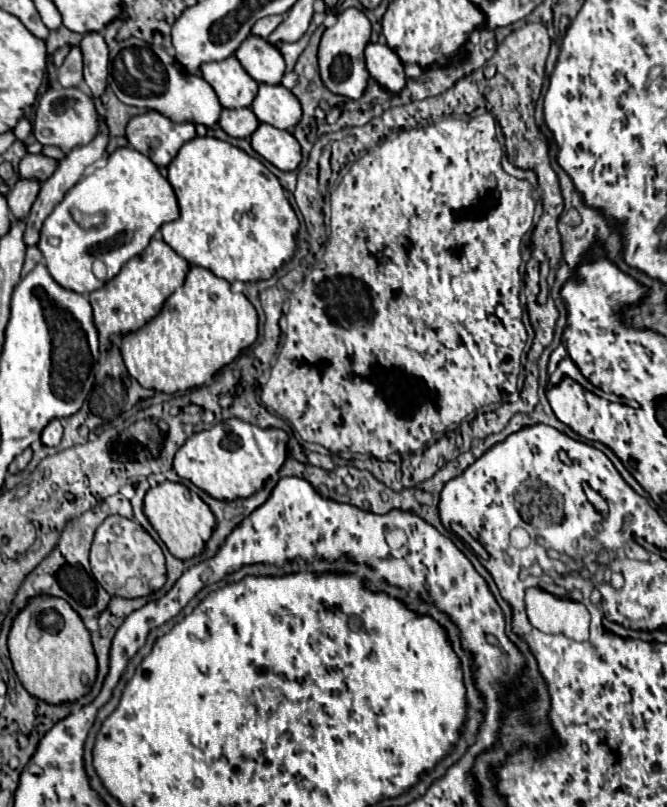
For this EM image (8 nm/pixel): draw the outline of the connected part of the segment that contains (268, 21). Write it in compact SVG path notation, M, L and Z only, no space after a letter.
M267 16L267 18L257 20L255 26L253 26L253 34L255 34L255 36L261 36L261 38L267 40L269 34L281 24L281 20L283 20L283 16Z

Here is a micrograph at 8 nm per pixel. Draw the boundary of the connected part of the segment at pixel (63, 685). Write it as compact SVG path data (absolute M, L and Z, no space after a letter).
M39 594L27 600L25 608L13 618L7 646L17 678L33 694L45 702L73 702L85 696L97 676L97 660L91 646L89 630L69 602Z

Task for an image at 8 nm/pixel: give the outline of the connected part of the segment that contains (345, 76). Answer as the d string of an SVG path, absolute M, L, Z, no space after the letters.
M347 8L341 14L337 14L335 26L327 28L321 44L319 44L319 68L321 68L321 80L333 94L341 94L347 98L359 98L367 86L367 70L365 70L365 58L363 50L371 36L371 24L369 18L359 8Z

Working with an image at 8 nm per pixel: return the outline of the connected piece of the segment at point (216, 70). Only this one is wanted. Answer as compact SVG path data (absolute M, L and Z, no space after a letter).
M229 56L221 62L205 62L199 70L217 92L223 108L243 108L253 102L253 94L257 94L257 82L245 74L235 56Z

